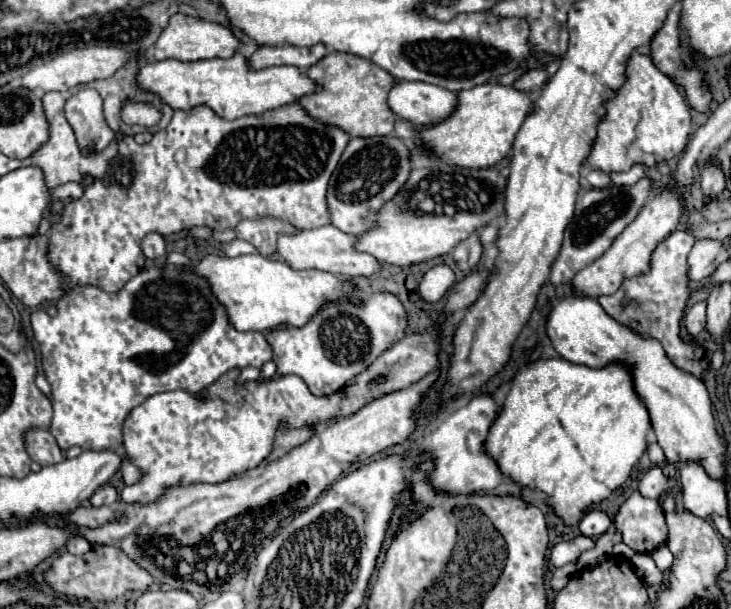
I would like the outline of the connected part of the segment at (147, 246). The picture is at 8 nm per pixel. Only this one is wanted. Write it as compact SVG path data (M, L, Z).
M160 234L144 236L142 252L144 252L146 258L160 258L164 254L164 238Z

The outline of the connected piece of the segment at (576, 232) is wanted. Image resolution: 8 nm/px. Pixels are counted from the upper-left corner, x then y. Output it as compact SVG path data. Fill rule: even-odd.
M644 176L634 186L628 186L628 188L610 184L606 188L590 188L578 196L574 216L564 232L562 250L556 258L556 262L552 264L552 272L550 272L552 284L570 282L576 272L580 272L588 264L596 262L614 244L616 236L620 236L620 232L624 232L624 228L628 224L632 224L632 220L642 210L646 198L650 196L648 184L652 184L652 178Z

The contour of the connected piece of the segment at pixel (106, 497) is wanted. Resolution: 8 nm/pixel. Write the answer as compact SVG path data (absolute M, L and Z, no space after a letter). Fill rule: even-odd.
M104 484L104 486L100 486L100 488L94 492L94 496L90 498L90 504L92 504L92 506L110 506L110 504L114 504L116 500L118 500L116 488L110 486L110 484Z

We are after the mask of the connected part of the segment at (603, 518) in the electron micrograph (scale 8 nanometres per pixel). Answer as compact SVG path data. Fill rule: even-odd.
M590 510L590 512L586 512L584 518L580 520L578 530L580 530L580 534L584 534L584 536L598 538L598 536L604 534L610 526L612 526L612 520L610 520L610 516L606 516L606 512L602 512L602 510Z

